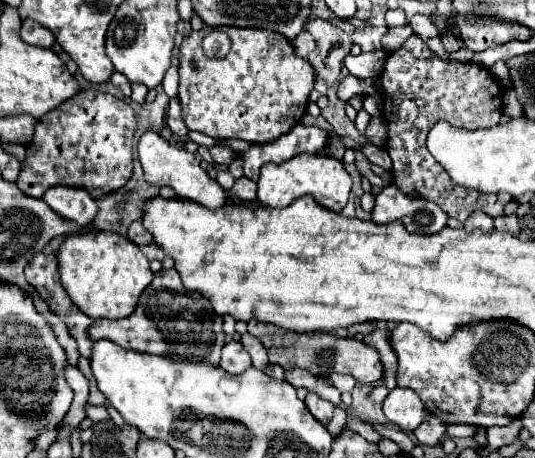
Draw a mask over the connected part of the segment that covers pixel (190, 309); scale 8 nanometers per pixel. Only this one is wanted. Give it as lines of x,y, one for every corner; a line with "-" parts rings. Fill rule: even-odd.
172,268
154,274
152,284
140,296
140,304
132,316
122,320
106,320
106,318
100,322
94,320
92,330
88,330
88,336
94,342
102,338
112,340
126,350
170,356
172,360
208,362
212,366
218,366
220,350
226,344
222,322
224,322
222,316
214,314
212,304
198,292
186,290
180,282
178,272

